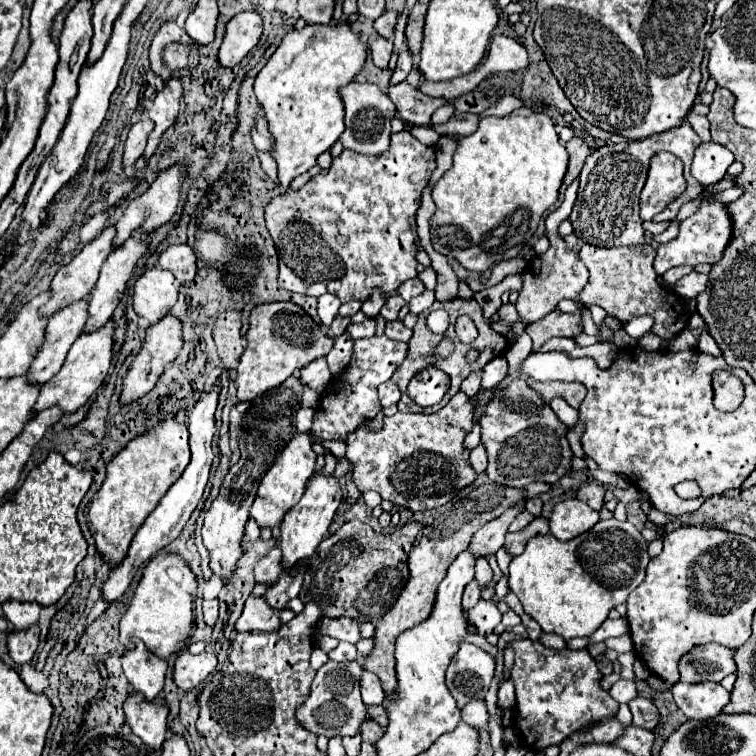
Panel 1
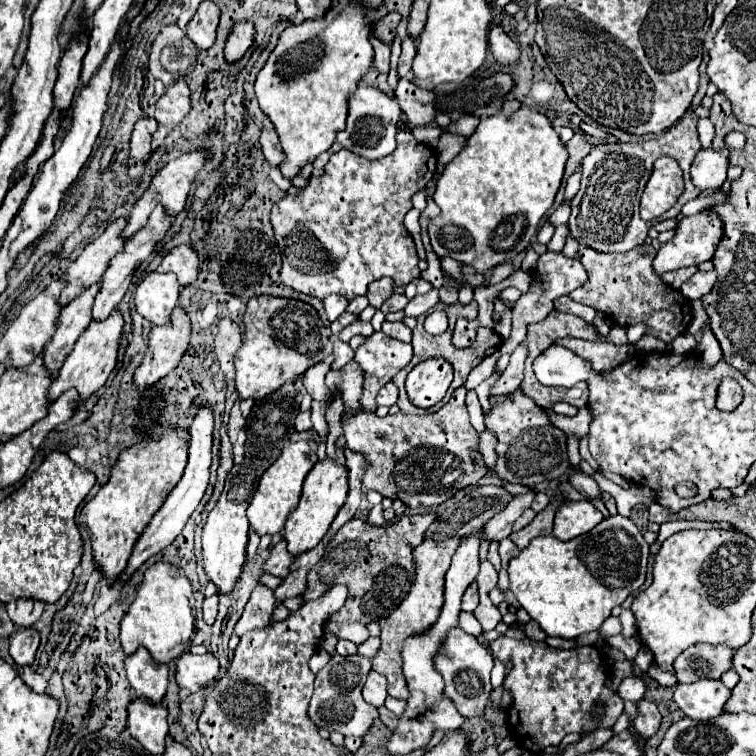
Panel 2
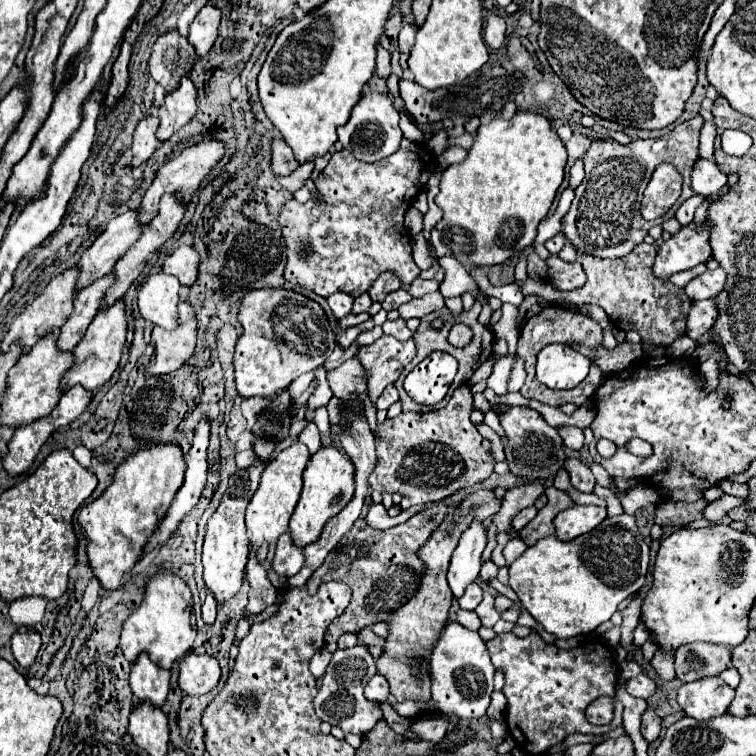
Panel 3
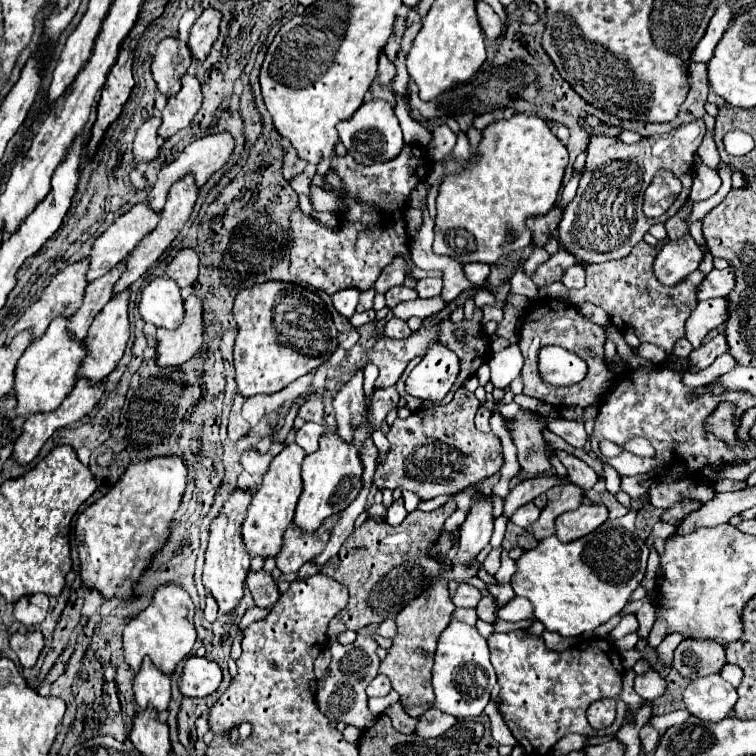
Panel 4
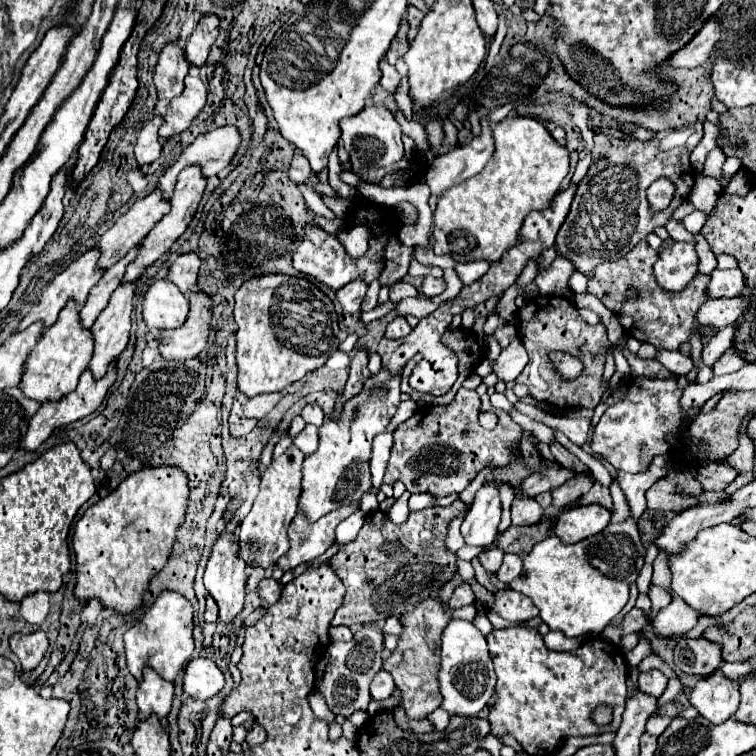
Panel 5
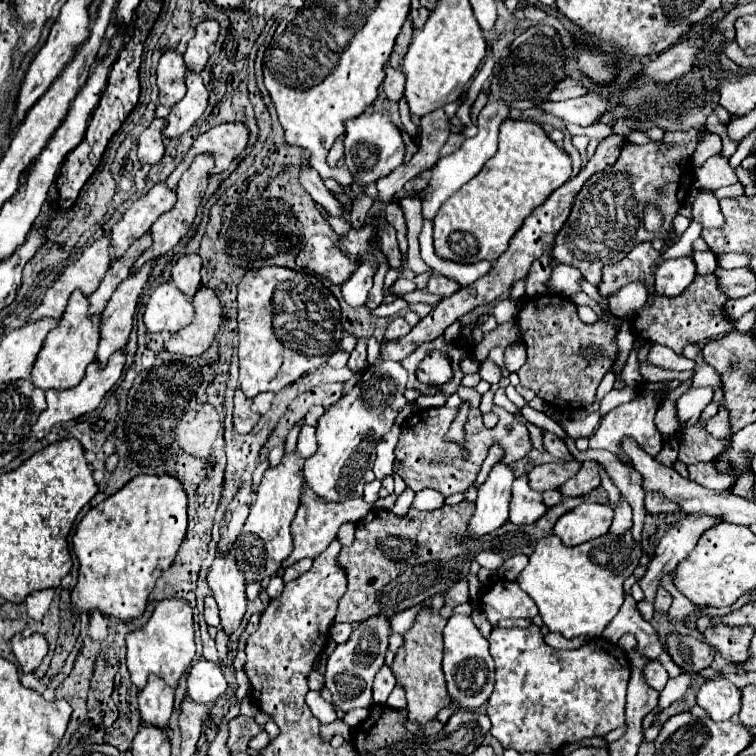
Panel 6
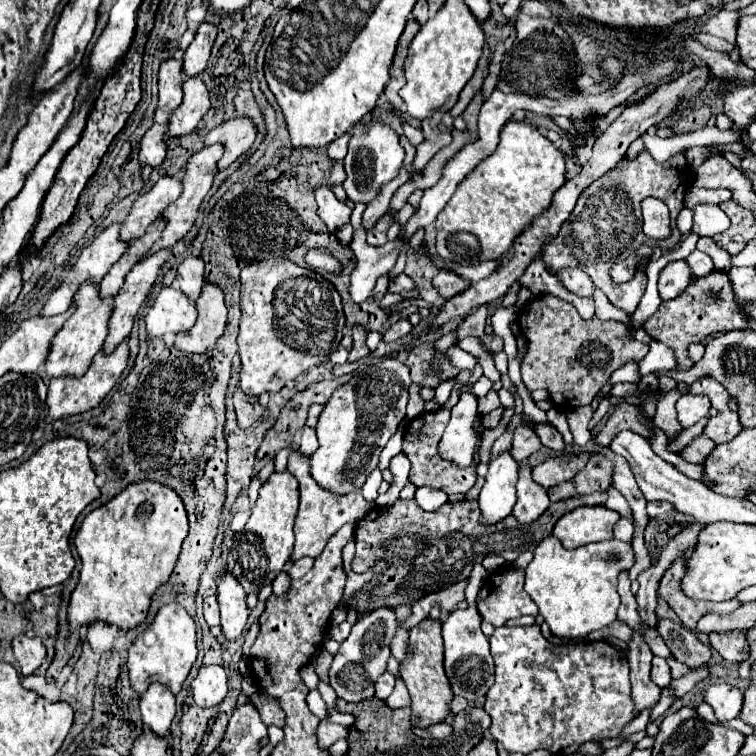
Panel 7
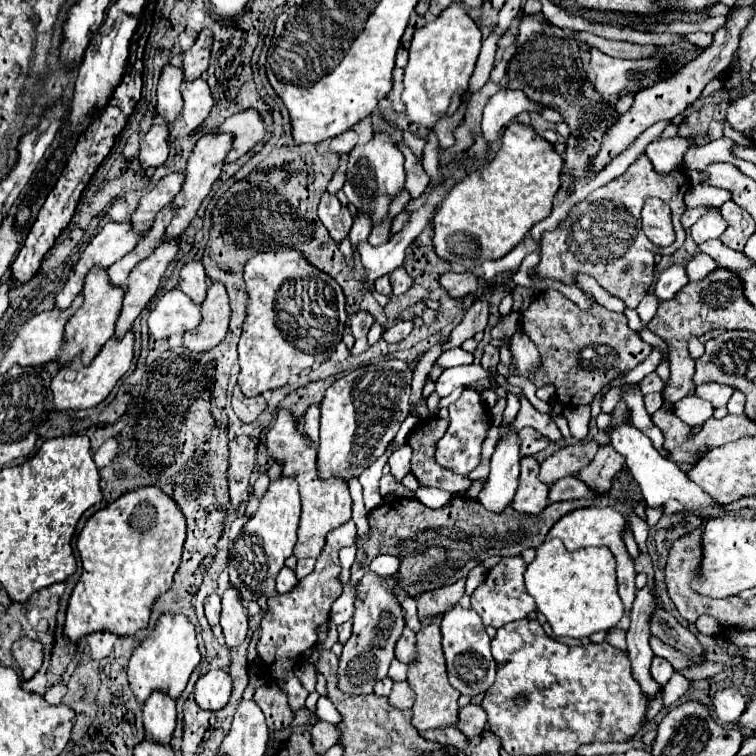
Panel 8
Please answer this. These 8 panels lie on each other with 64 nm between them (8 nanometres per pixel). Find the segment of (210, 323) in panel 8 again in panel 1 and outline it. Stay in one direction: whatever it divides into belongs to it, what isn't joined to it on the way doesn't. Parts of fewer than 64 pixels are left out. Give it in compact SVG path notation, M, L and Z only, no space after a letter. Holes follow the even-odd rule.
M168 314L168 316L164 316L164 320L160 320L160 324L150 326L148 332L146 332L146 340L142 344L142 350L138 352L136 360L132 362L132 366L130 366L130 370L128 370L128 374L124 378L124 388L122 388L120 402L128 404L128 402L138 400L146 392L150 392L156 386L158 378L162 376L164 366L176 360L182 346L184 346L184 338L182 338L182 320L180 318Z

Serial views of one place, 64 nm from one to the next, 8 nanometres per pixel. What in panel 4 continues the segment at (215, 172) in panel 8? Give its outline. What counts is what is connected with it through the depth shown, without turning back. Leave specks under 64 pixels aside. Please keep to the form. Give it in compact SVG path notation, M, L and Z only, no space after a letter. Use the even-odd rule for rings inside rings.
M194 174L182 176L182 178L170 188L166 206L164 206L164 210L162 210L162 220L160 220L158 226L156 226L148 236L144 236L144 238L140 240L140 244L134 248L132 256L128 258L128 264L126 264L124 274L120 276L120 280L118 280L116 286L114 286L114 294L116 294L116 292L122 292L122 290L126 290L130 284L134 284L134 282L136 282L140 276L144 276L144 272L162 256L162 252L172 244L172 240L176 238L176 234L178 234L178 232L184 228L184 224L188 222L188 218L190 218L190 214L192 214L192 208L194 208L196 200L198 200L198 194L200 194L200 186L196 184Z

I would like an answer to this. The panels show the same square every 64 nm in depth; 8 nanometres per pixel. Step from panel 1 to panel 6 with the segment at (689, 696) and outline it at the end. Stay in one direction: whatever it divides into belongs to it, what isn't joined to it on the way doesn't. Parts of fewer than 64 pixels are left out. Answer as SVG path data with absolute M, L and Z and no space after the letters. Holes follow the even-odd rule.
M724 678L708 680L696 696L698 704L710 714L714 722L732 720L740 712L740 698L740 688Z

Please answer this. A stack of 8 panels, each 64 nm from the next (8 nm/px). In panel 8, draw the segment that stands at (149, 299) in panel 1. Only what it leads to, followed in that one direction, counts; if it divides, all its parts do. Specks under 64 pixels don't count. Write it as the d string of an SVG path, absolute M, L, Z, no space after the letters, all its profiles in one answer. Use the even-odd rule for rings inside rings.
M174 288L166 292L150 312L148 328L156 340L164 340L172 334L184 334L198 328L200 320L200 306L194 304L180 288Z

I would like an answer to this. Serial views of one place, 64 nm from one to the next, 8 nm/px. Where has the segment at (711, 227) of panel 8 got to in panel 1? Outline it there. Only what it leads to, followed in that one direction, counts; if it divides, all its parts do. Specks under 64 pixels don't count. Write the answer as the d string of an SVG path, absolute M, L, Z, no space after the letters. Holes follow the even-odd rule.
M708 142L708 144L700 144L694 152L694 160L692 160L692 176L704 186L712 186L716 182L720 182L726 176L728 166L734 162L734 156L728 148Z

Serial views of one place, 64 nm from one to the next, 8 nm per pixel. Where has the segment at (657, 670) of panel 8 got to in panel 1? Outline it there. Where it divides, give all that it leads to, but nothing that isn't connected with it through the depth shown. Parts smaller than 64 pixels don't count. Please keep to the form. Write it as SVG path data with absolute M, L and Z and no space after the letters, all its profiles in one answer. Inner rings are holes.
M618 680L612 688L610 694L614 696L616 702L624 702L628 704L630 700L634 700L638 696L638 688L636 688L636 680Z

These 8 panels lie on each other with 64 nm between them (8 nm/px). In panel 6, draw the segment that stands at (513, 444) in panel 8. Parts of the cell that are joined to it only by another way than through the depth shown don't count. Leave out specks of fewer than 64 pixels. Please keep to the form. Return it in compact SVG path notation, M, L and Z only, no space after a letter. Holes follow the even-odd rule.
M504 462L494 464L486 482L478 488L476 512L468 528L470 536L484 536L500 528L500 524L508 520L514 478L516 476L508 464Z

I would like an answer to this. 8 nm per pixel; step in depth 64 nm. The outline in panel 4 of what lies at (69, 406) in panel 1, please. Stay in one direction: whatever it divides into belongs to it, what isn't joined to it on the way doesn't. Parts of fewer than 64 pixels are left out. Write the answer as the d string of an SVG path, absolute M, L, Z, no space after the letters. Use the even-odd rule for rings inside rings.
M126 288L124 292L116 294L104 308L102 312L94 318L88 336L86 336L86 348L88 348L88 356L84 360L84 364L80 366L78 376L84 376L90 380L90 384L96 384L100 380L106 380L108 374L116 368L118 360L124 354L126 342L128 342L128 334L130 334L130 322L128 322L128 304L130 304L130 288Z

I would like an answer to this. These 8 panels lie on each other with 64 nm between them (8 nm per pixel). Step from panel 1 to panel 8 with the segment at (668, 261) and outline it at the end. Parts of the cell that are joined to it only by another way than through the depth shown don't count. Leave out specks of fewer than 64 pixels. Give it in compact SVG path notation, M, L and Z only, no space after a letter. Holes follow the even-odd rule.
M678 264L666 268L660 276L658 276L658 282L656 282L656 288L654 288L654 294L658 296L658 300L670 300L672 296L676 296L676 292L680 288L684 288L684 284L688 284L688 278L686 278L686 270Z

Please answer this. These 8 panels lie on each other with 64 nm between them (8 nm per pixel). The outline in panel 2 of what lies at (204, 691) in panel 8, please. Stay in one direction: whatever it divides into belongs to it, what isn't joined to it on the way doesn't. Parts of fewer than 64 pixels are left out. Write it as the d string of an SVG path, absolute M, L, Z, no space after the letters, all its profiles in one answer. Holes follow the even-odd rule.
M186 652L178 658L176 682L180 688L200 692L216 682L218 670L218 658L214 654L206 652L202 656L196 656L192 652Z

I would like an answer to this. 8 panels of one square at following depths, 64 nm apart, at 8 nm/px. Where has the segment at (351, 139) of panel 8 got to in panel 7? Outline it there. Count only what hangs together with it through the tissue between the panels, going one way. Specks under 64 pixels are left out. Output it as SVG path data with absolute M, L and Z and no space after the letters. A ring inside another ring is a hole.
M346 132L346 134L342 134L340 138L336 138L334 142L330 142L330 144L328 144L328 156L334 158L334 160L342 160L342 158L346 156L350 136L352 136L352 132Z

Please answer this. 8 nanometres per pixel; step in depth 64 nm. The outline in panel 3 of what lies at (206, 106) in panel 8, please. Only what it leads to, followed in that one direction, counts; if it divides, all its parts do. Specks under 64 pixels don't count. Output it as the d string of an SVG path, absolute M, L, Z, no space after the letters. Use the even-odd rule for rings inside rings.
M190 76L180 80L180 88L170 92L164 100L164 106L158 108L160 112L160 128L156 132L158 140L168 140L174 132L186 126L198 110L198 92Z

